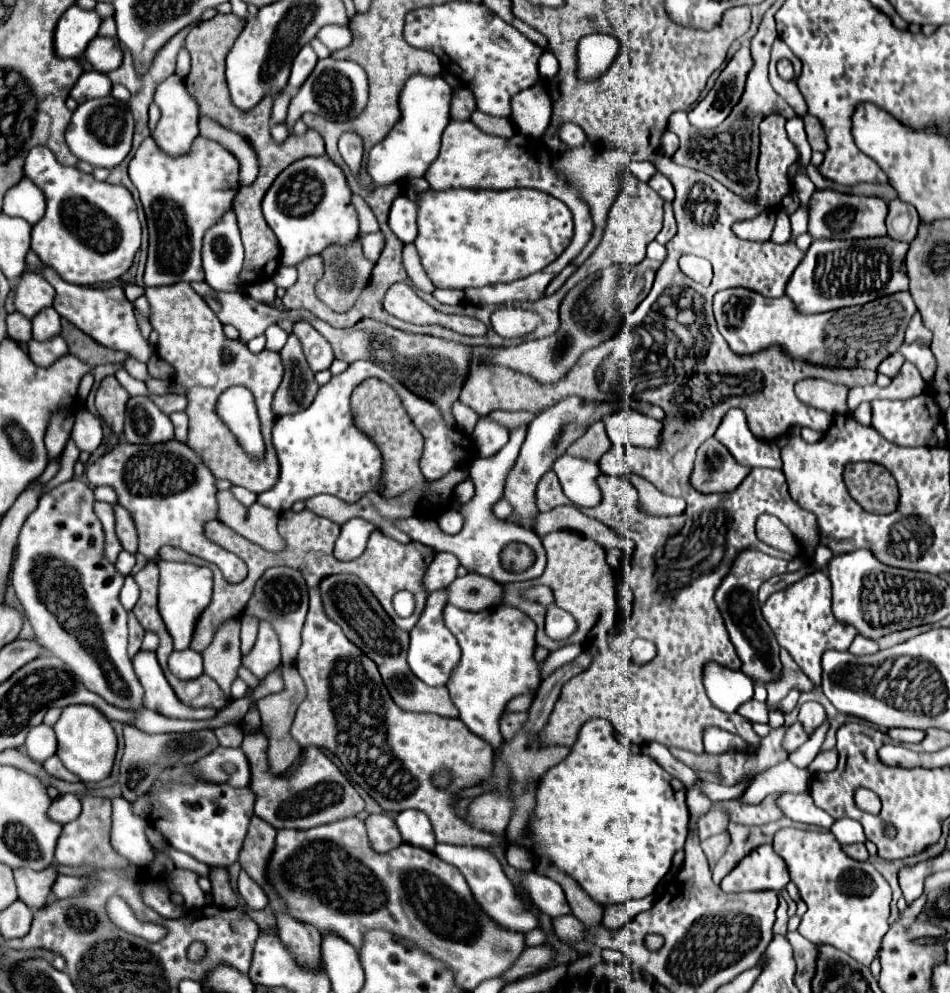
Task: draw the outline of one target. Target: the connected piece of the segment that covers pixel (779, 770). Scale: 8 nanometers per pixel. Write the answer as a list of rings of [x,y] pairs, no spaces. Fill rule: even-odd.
[[[785,760],[785,762],[771,766],[769,770],[757,774],[755,780],[747,786],[741,800],[747,804],[759,804],[765,796],[769,796],[773,792],[779,792],[779,794],[807,792],[809,784],[811,784],[809,772],[801,770],[795,764],[791,764],[789,760]]]

